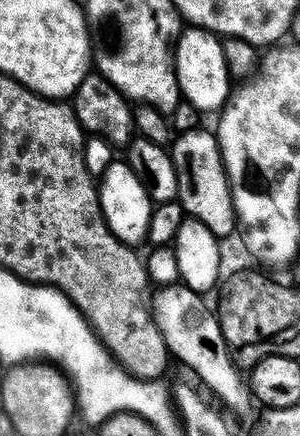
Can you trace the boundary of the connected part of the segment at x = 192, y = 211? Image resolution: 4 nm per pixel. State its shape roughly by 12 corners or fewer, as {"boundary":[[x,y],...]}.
{"boundary":[[180,132],[170,154],[186,216],[237,230],[218,136]]}

